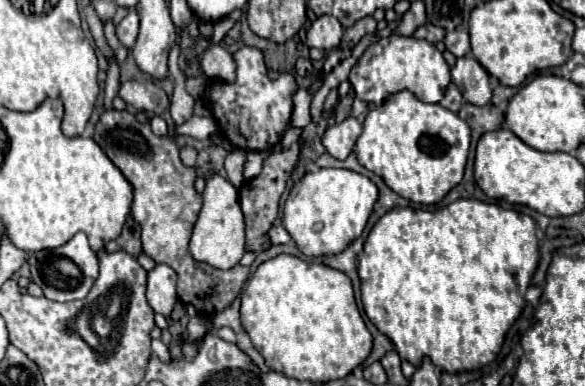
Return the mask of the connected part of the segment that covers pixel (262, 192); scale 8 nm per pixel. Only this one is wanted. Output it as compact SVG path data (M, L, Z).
M290 128L280 142L280 150L272 150L264 158L262 172L252 180L244 180L244 184L240 186L240 208L246 218L246 250L248 252L260 254L270 248L268 230L272 228L272 222L278 216L278 202L280 202L282 192L286 190L286 182L290 174L294 172L294 168L298 166L300 142L302 142L302 128Z

